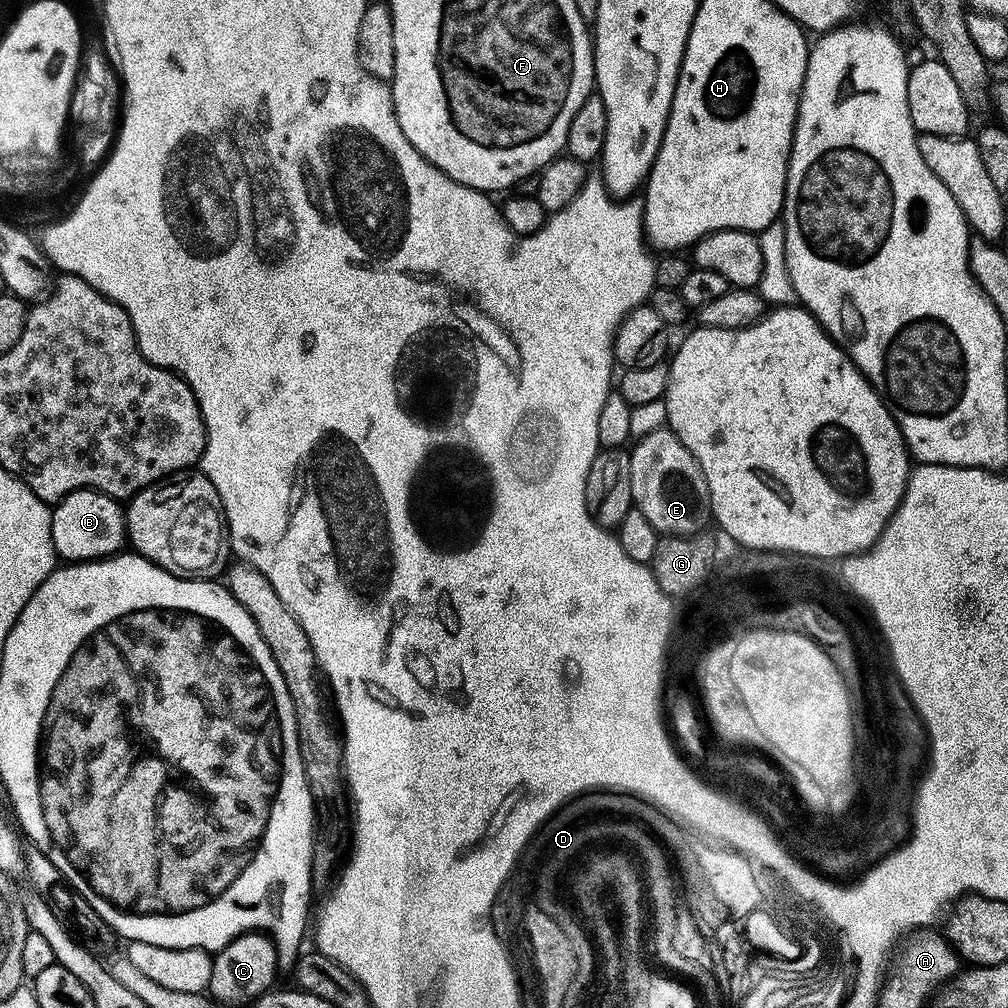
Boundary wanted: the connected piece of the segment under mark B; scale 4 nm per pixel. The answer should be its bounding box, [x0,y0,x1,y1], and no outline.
[52,488,126,562]

